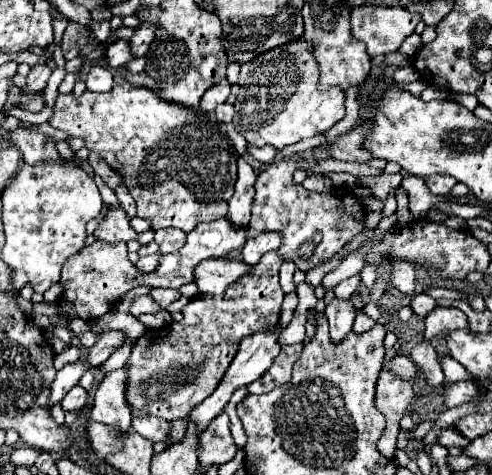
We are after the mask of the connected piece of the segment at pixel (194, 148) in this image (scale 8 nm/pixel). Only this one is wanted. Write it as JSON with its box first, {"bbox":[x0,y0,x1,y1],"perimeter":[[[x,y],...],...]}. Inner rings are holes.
{"bbox":[50,75,236,233],"perimeter":[[[116,75],[114,81],[124,81],[124,85],[114,85],[108,93],[84,91],[80,97],[58,95],[50,125],[72,137],[82,137],[90,151],[96,151],[122,175],[124,185],[136,201],[136,215],[150,221],[152,231],[178,227],[180,231],[190,233],[202,221],[226,217],[228,199],[232,197],[236,183],[236,151],[226,133],[226,125],[218,125],[212,117],[200,117],[194,109],[170,105],[150,89],[132,85],[122,75]]]}

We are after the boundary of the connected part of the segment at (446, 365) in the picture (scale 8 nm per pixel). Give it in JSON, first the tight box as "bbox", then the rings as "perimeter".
{"bbox":[442,355,468,383],"perimeter":[[[446,355],[446,357],[442,357],[442,369],[444,369],[444,375],[446,375],[446,381],[450,381],[450,383],[456,383],[456,381],[460,381],[460,379],[468,379],[468,373],[464,373],[464,369],[460,369],[460,365],[458,365],[458,361],[454,361],[450,355]]]}

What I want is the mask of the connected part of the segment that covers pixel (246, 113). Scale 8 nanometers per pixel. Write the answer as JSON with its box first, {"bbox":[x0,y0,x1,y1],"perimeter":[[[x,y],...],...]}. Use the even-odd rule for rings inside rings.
{"bbox":[234,39,346,151],"perimeter":[[[304,39],[288,43],[284,47],[276,47],[260,57],[256,57],[254,61],[242,65],[240,69],[240,93],[236,97],[234,103],[234,127],[236,131],[248,141],[248,145],[252,147],[264,147],[270,145],[276,151],[298,143],[300,139],[306,137],[314,137],[324,133],[326,129],[330,129],[334,123],[338,123],[344,117],[344,99],[346,95],[340,93],[340,89],[324,89],[318,91],[318,69],[316,69],[316,61],[312,61],[310,49],[306,45]]]}

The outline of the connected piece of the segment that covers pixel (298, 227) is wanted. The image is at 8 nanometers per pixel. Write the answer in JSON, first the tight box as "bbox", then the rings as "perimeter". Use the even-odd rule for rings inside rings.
{"bbox":[248,159,374,273],"perimeter":[[[280,159],[274,161],[270,165],[264,167],[264,171],[258,173],[258,179],[254,183],[256,187],[256,195],[254,195],[254,207],[252,207],[252,219],[250,219],[250,227],[248,227],[248,239],[258,237],[264,231],[274,231],[282,237],[282,245],[278,249],[280,259],[282,261],[292,261],[296,263],[298,271],[308,273],[314,267],[324,265],[326,261],[330,261],[334,255],[338,255],[344,245],[348,245],[352,241],[352,237],[356,237],[358,233],[366,233],[366,243],[370,243],[374,239],[374,229],[366,231],[364,219],[366,219],[366,207],[357,199],[354,201],[354,194],[348,190],[339,192],[334,189],[328,193],[314,193],[314,191],[306,191],[302,185],[296,185],[292,181],[292,173],[298,169],[298,159]],[[316,233],[322,233],[322,243],[318,245],[316,253],[312,259],[300,259],[298,257],[298,247],[306,241],[310,241]]]}

